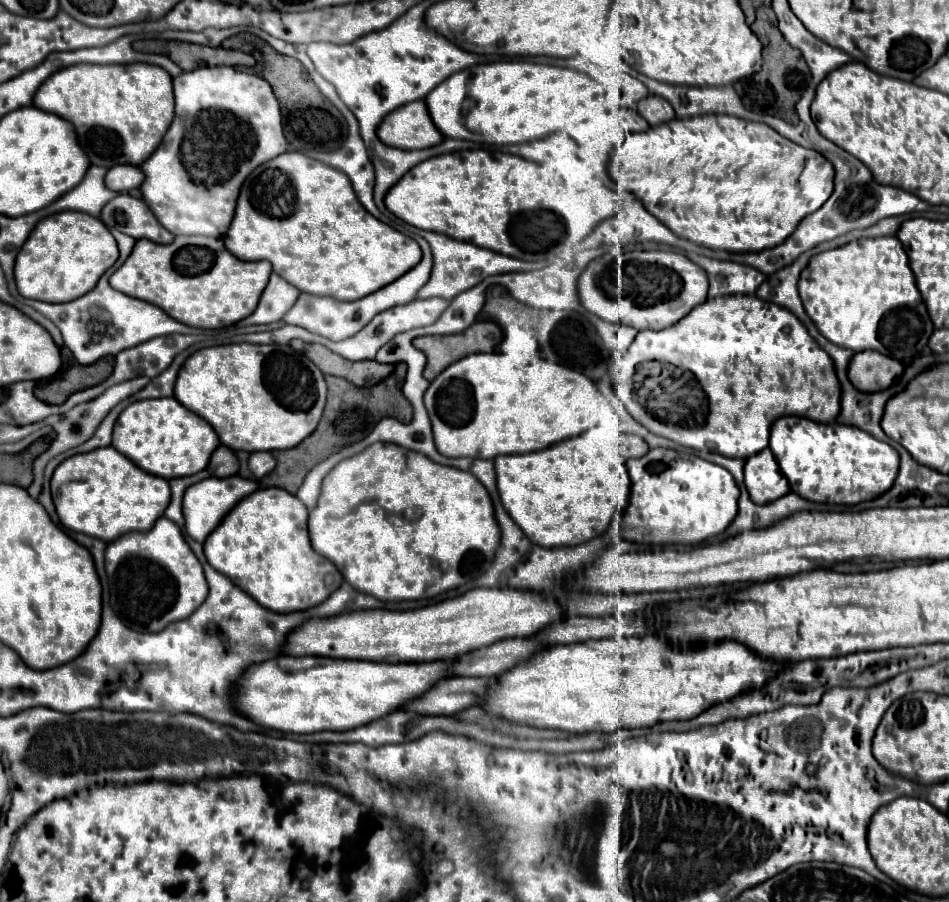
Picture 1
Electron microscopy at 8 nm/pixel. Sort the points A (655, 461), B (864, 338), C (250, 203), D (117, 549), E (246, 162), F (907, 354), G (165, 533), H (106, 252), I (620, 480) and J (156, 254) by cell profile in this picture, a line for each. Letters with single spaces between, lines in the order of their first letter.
A
B F
C
D G
E
H
I
J

